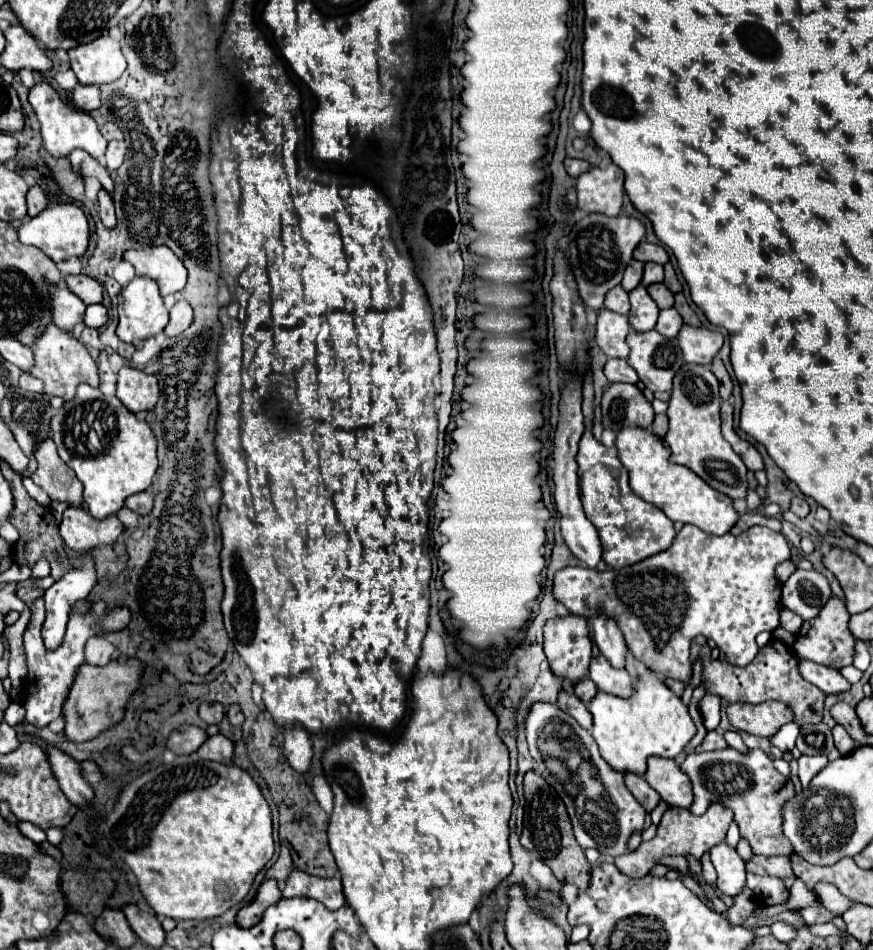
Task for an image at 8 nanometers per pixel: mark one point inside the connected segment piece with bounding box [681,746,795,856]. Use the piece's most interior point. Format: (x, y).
(748, 783)

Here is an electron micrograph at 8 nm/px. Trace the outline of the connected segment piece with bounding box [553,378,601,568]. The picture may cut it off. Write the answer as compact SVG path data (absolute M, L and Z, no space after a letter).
M573 378L567 382L563 394L561 394L561 422L557 426L557 434L555 434L555 470L553 470L553 482L555 482L555 504L557 504L557 512L561 516L561 534L565 544L569 546L569 550L587 566L587 568L595 568L601 560L601 542L597 536L595 526L585 518L583 514L583 506L579 500L579 476L577 476L577 444L579 438L583 434L583 414L581 414L581 384Z

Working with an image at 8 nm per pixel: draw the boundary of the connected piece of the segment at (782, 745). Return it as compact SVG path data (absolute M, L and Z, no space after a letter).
M789 722L777 734L773 734L773 738L769 738L769 742L773 746L777 746L781 752L791 752L795 748L797 734L799 734L799 726L795 722Z

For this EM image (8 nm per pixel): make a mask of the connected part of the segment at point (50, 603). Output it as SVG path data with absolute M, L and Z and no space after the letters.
M87 556L79 568L69 570L59 582L45 590L45 622L41 636L47 650L55 650L63 642L71 606L79 600L85 600L95 582L95 564L91 556Z

